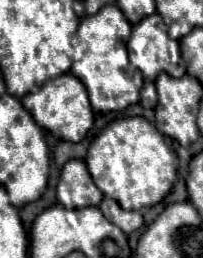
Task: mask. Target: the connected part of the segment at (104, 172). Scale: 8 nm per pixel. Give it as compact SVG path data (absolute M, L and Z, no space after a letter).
M141 116L111 122L89 146L85 164L97 188L111 200L117 200L125 210L159 204L177 178L175 152L167 148L161 132Z

